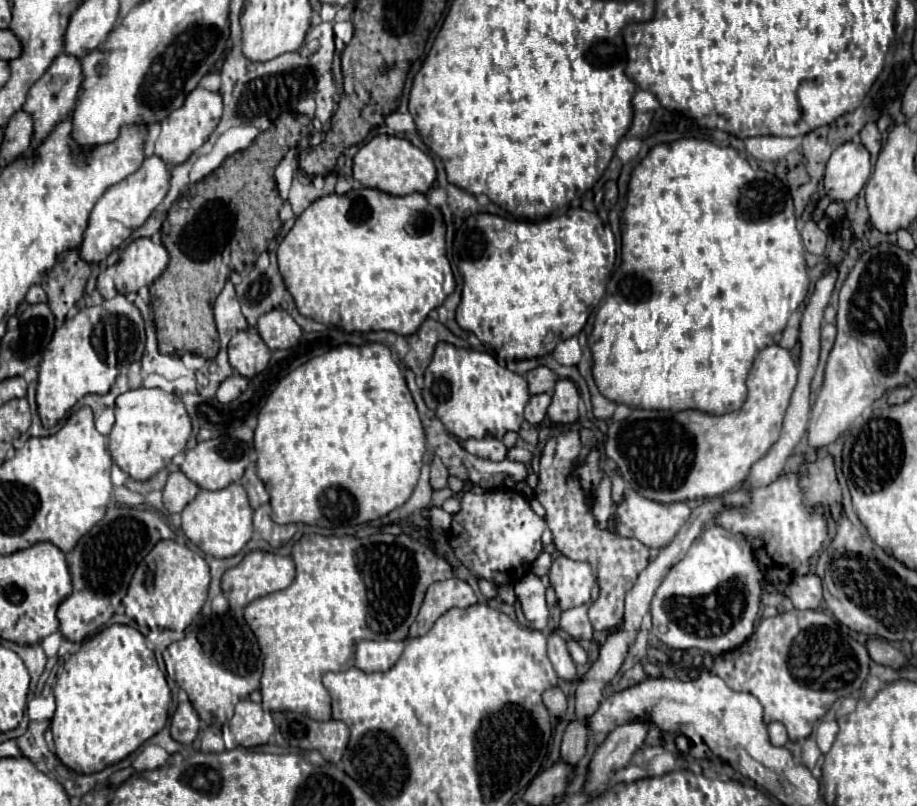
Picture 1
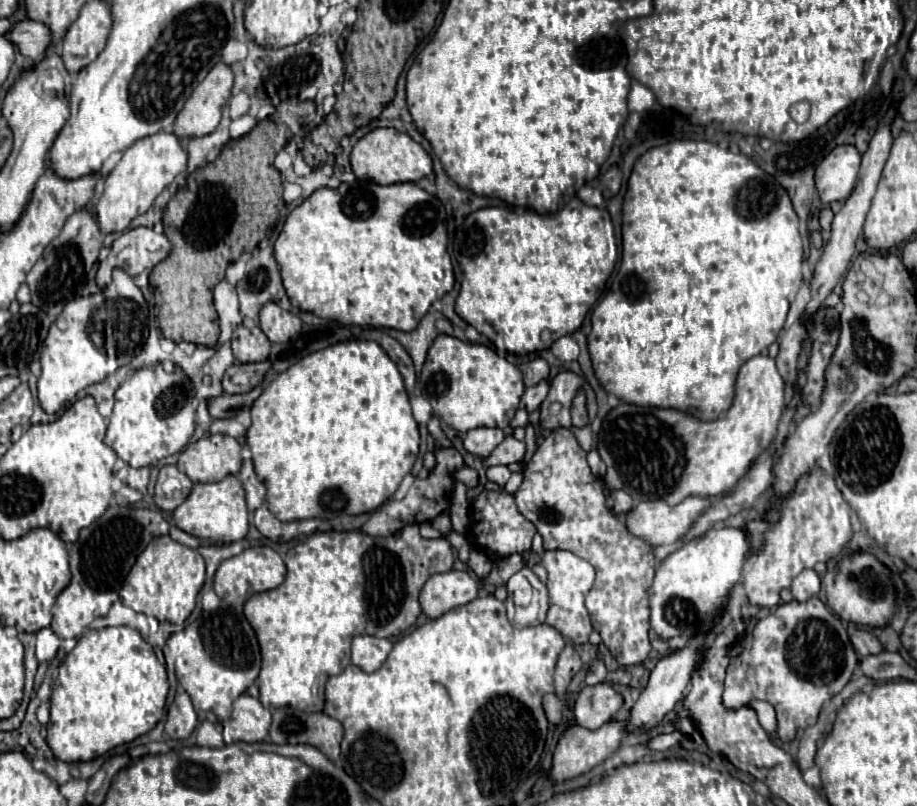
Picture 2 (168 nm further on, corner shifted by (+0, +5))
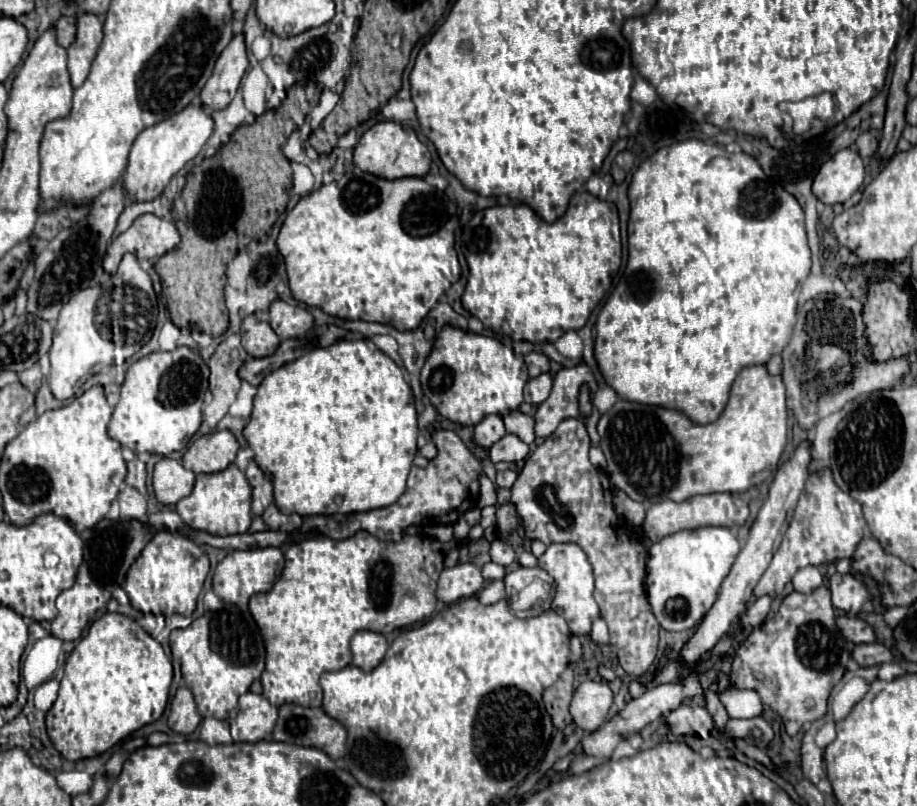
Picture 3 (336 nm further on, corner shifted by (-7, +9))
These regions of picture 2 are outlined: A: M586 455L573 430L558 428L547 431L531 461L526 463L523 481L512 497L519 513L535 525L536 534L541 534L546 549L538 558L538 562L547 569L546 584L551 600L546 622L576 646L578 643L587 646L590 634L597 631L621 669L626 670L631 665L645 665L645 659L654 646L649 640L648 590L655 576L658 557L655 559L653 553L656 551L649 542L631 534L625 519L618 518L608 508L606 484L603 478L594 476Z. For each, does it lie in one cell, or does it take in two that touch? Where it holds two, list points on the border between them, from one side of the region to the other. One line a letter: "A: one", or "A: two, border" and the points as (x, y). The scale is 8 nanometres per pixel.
A: two, border (546, 550), (570, 550), (594, 568), (595, 577), (584, 598), (584, 605), (594, 629)

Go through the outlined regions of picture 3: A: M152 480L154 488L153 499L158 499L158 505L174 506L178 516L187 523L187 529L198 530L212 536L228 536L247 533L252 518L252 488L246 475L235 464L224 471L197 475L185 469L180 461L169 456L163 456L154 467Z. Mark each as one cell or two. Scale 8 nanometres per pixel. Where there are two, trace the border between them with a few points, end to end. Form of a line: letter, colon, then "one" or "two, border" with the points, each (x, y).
A: two, border (196, 474), (191, 491), (174, 506)

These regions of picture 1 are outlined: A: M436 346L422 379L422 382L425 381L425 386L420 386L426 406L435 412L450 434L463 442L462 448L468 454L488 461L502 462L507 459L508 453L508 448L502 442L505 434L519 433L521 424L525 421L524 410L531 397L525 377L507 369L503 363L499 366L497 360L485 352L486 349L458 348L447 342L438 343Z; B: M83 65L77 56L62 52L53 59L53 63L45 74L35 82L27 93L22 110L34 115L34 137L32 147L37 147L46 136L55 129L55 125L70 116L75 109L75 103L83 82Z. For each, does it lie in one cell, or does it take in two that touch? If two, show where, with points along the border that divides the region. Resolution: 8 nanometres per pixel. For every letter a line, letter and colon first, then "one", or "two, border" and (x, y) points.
A: two, border (501, 440), (485, 436), (479, 438), (469, 437), (463, 442)
B: one

